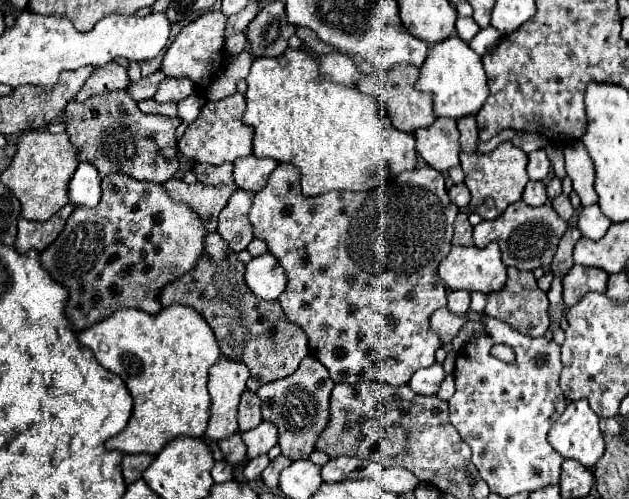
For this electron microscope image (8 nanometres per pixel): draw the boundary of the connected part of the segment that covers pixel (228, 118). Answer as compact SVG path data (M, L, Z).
M240 92L218 102L206 102L196 122L192 122L186 128L184 136L178 140L178 150L190 160L214 166L234 162L236 158L252 154L252 128L242 122L242 114L244 114L244 96Z

